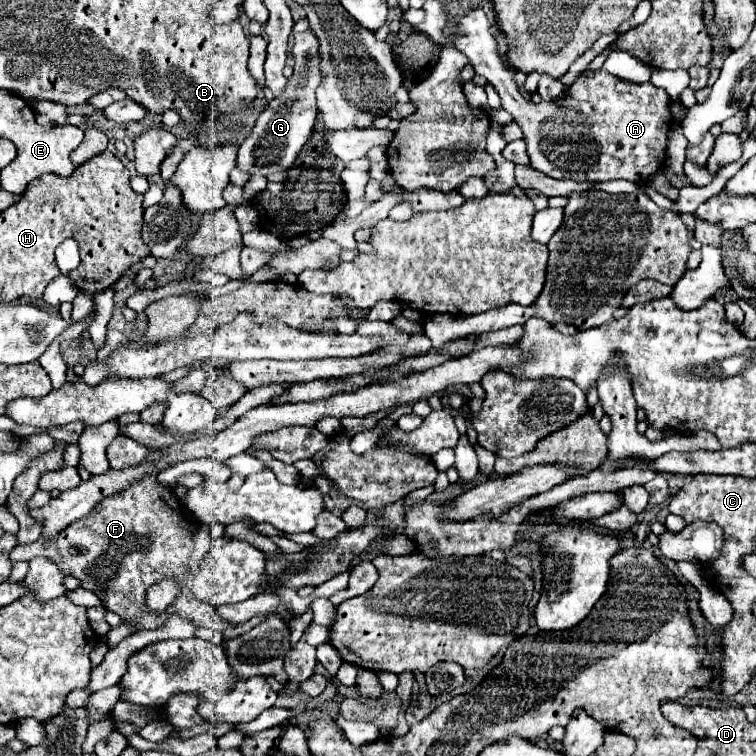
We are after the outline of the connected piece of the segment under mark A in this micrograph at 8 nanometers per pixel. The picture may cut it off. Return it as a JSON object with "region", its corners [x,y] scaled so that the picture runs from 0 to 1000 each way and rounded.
{"region":[[[636,9],[610,25],[610,46],[604,46],[602,65],[615,70],[628,97],[644,102],[657,118],[665,144],[673,147],[694,173],[705,224],[724,234],[779,242],[827,237],[848,245],[880,218],[882,173],[890,160],[880,118],[869,118],[861,110],[824,110],[795,91],[782,102],[766,99],[763,107],[750,115],[747,131],[708,139],[687,123],[679,102],[668,99],[668,83],[657,73],[657,57],[652,57],[647,28]]]}

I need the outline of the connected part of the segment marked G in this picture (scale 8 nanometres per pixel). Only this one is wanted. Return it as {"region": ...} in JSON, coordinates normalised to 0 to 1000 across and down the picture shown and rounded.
{"region":[[[403,41],[398,46],[390,46],[390,60],[388,60],[388,75],[390,75],[390,89],[388,89],[388,102],[380,107],[377,123],[364,128],[353,144],[343,152],[337,168],[332,171],[329,181],[321,187],[313,202],[313,221],[329,231],[343,229],[343,231],[358,231],[366,226],[382,224],[406,184],[414,179],[414,165],[419,157],[419,136],[417,136],[417,118],[425,107],[425,94],[422,94],[422,73],[419,73],[419,52],[411,41]]]}

